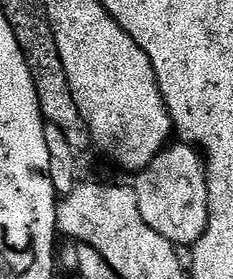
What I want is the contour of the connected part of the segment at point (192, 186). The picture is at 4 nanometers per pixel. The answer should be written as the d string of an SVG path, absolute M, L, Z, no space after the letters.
M179 143L169 145L151 160L150 166L137 173L134 191L146 224L176 247L190 248L208 229L208 178L201 153L193 145Z

